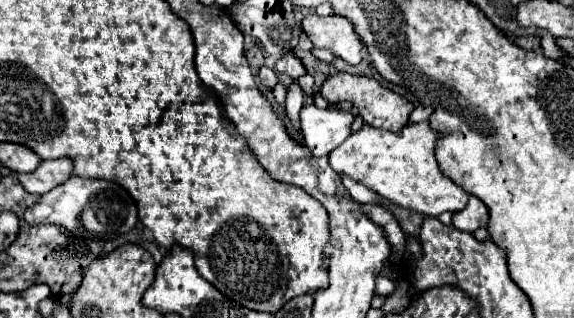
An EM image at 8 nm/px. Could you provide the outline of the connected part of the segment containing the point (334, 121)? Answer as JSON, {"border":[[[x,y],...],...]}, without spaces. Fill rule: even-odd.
{"border":[[[306,105],[300,111],[302,135],[306,147],[314,157],[330,155],[332,149],[344,143],[344,139],[352,133],[354,115],[344,109],[320,109],[316,105]]]}

